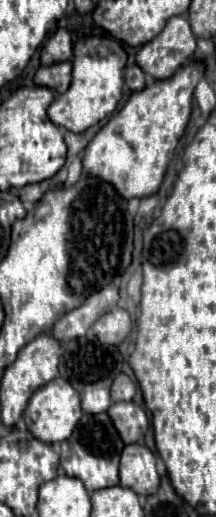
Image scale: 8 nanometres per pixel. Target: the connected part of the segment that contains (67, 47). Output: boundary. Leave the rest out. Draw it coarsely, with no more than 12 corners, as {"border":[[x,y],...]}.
{"border":[[66,28],[56,30],[42,46],[42,66],[72,58]]}

